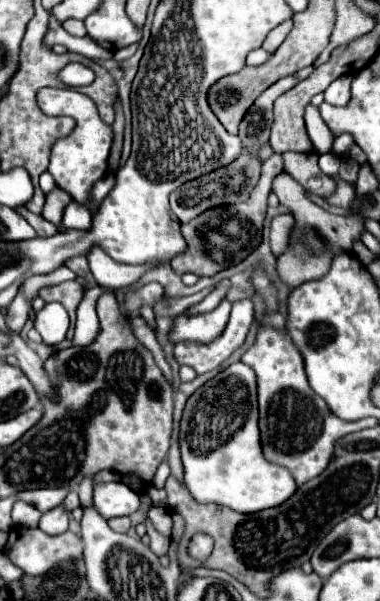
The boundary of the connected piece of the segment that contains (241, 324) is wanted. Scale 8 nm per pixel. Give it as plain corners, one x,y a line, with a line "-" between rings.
251,300
233,302
231,318
225,332
211,344
177,344
173,348
175,360
183,366
191,366
197,374
215,370
225,362
243,342
253,322
253,304

